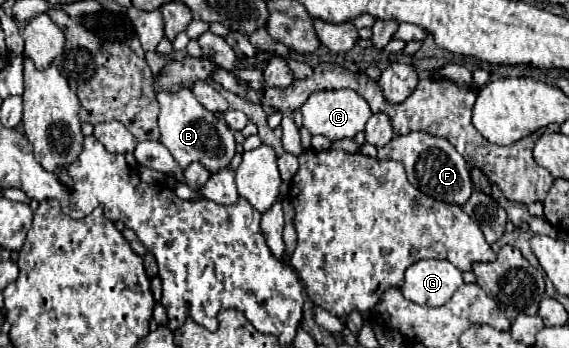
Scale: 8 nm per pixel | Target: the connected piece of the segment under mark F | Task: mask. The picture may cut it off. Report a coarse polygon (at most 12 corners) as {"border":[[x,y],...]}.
{"border":[[394,136],[378,160],[402,162],[410,184],[462,206],[470,168],[446,138]]}

